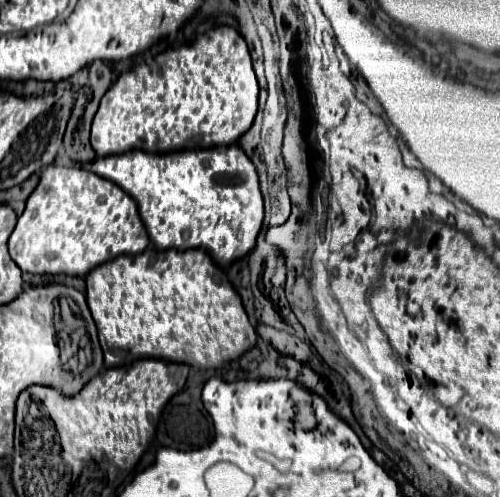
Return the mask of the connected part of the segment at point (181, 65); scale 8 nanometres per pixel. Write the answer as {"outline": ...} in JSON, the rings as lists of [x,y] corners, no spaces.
{"outline":[[[219,26],[197,36],[189,46],[177,46],[171,52],[161,52],[149,62],[143,60],[129,72],[123,72],[101,100],[91,128],[91,146],[97,156],[123,154],[129,150],[159,154],[187,148],[211,148],[219,144],[229,146],[253,124],[257,114],[257,96],[259,86],[243,36],[235,28]]]}

